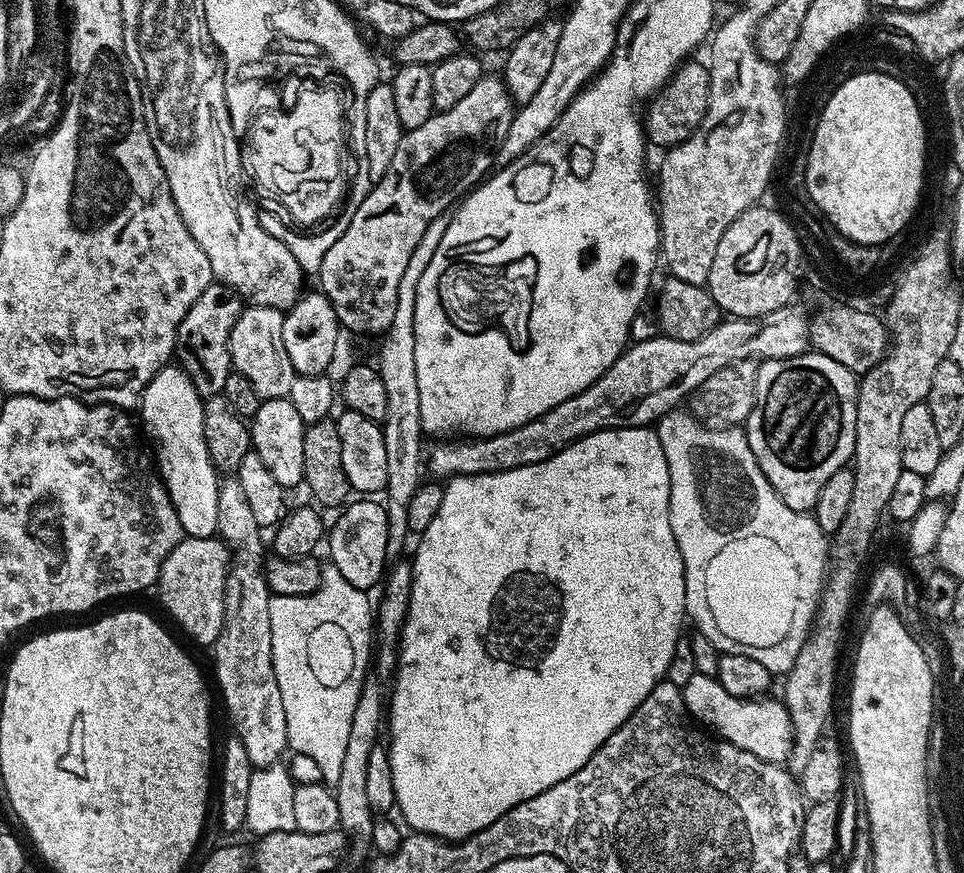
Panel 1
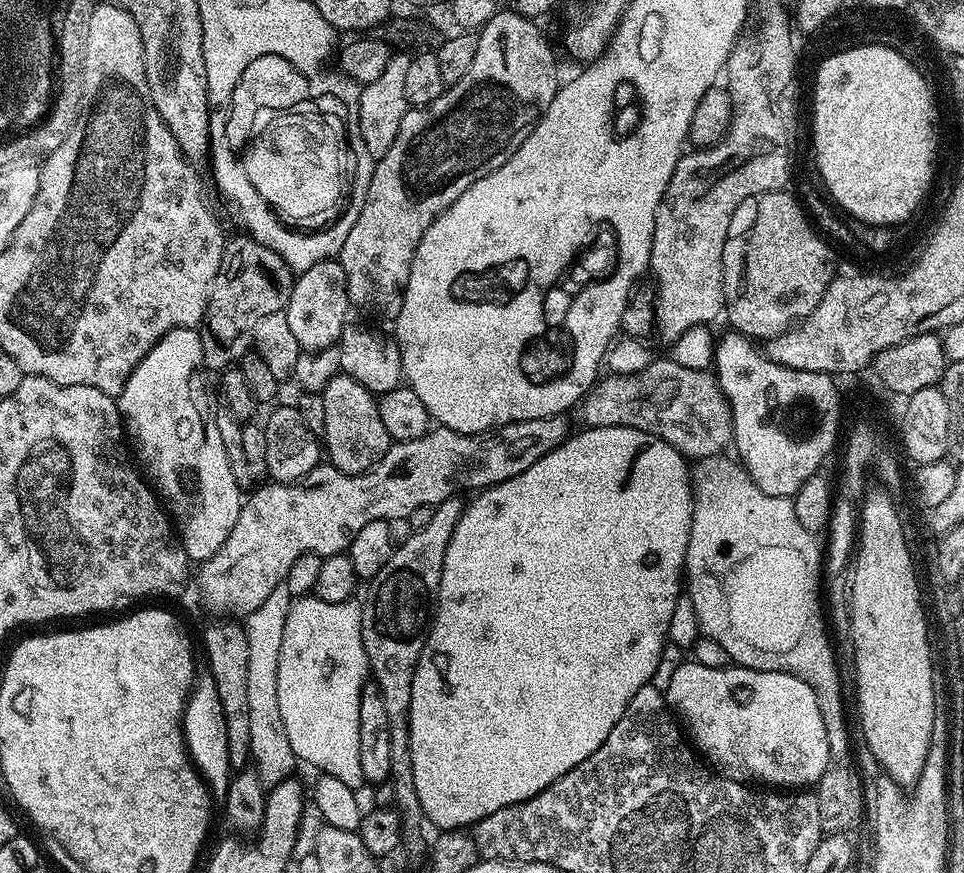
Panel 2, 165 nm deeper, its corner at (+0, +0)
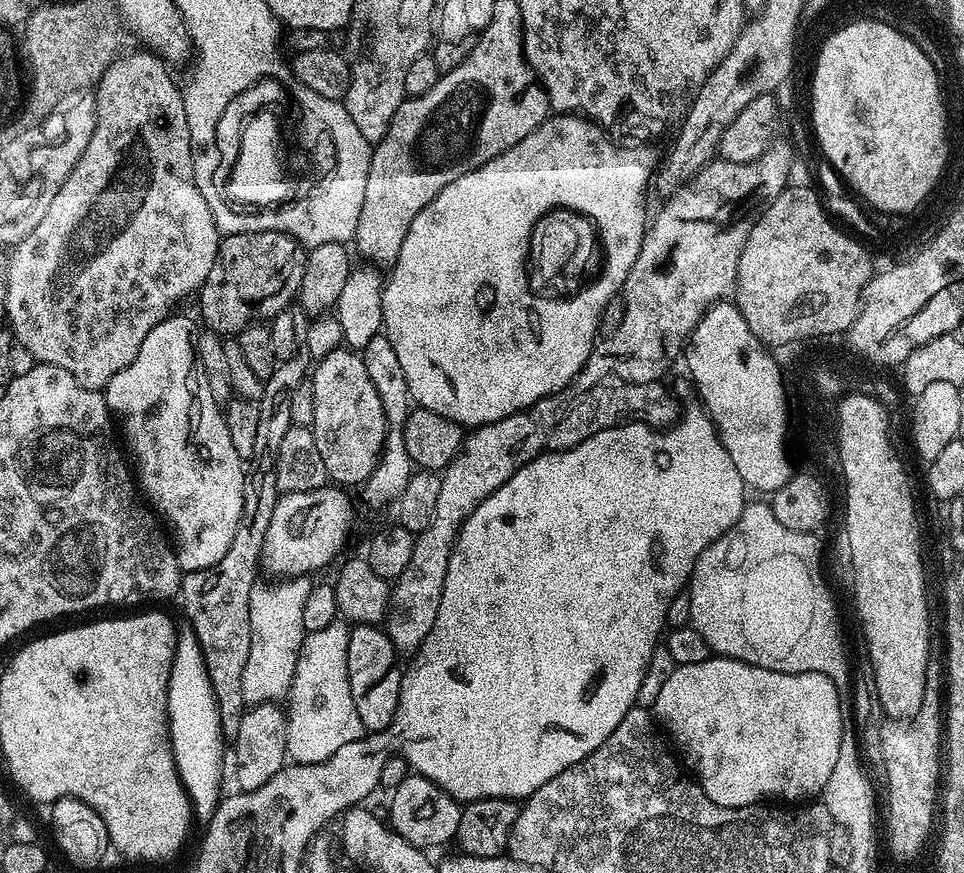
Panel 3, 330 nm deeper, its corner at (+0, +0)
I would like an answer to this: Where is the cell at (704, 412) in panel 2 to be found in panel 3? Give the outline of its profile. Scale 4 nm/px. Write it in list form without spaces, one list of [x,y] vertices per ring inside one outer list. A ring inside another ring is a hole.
[[[603,380],[586,394],[579,396],[568,408],[568,413],[550,430],[548,448],[553,452],[561,452],[567,448],[578,446],[578,442],[586,442],[598,430],[613,428],[619,424],[635,422],[648,424],[651,428],[665,429],[676,423],[681,415],[681,406],[668,388],[663,388],[663,383],[639,384],[638,382],[626,383],[625,380]]]

